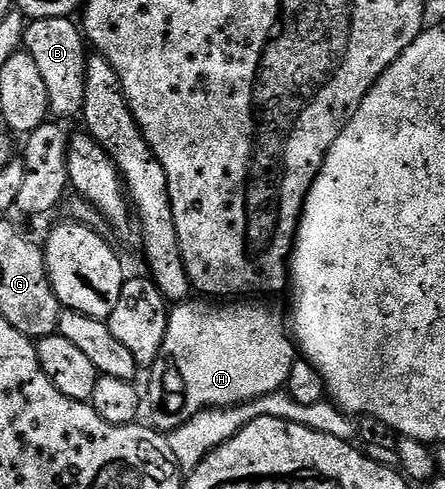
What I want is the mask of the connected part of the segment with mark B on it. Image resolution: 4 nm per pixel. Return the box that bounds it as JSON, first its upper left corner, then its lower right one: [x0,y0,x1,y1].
[24,18,87,122]

